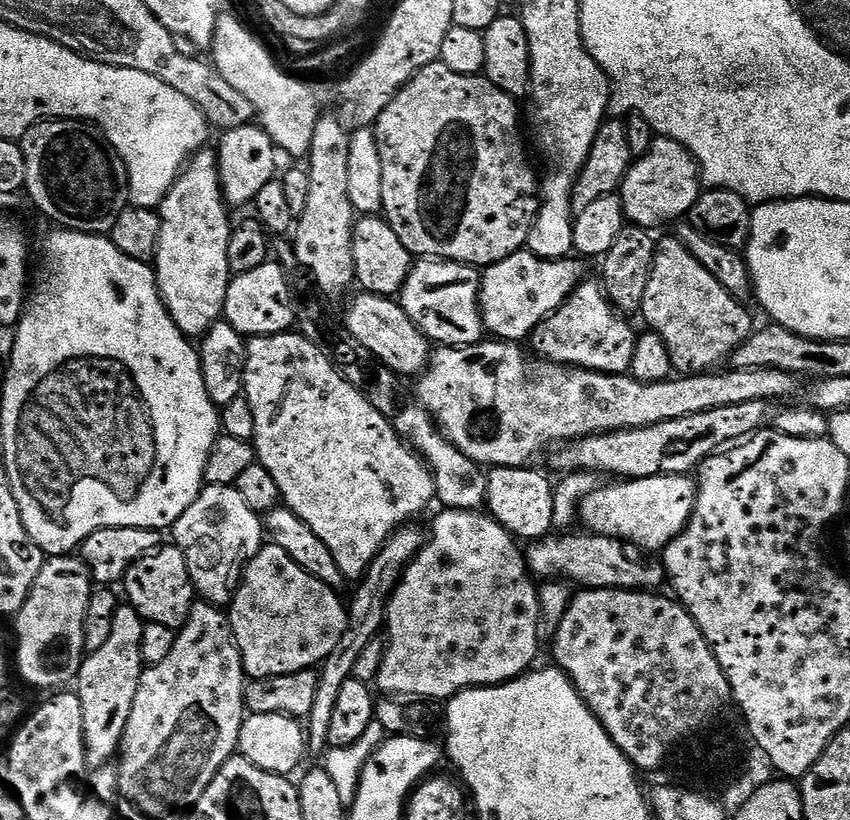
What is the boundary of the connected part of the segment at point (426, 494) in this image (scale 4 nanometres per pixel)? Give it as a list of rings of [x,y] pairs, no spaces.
[[[289,330],[277,336],[253,336],[247,346],[242,394],[254,410],[257,461],[278,482],[281,501],[326,542],[345,581],[359,581],[393,532],[415,521],[416,515],[436,500],[432,470],[401,440],[388,419],[374,410],[368,397],[342,375],[319,344]]]

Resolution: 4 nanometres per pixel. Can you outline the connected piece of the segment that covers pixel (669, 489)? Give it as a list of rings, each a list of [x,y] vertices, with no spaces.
[[[691,475],[682,476],[651,476],[634,480],[625,479],[623,482],[614,482],[618,484],[608,484],[598,486],[592,492],[589,492],[580,502],[579,519],[584,520],[584,524],[589,533],[598,536],[613,536],[640,549],[645,554],[663,553],[674,538],[678,536],[690,522],[692,511],[696,505],[697,481]]]

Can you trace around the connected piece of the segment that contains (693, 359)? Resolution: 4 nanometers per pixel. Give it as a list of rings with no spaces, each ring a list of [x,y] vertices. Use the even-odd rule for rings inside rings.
[[[677,238],[661,239],[656,245],[656,257],[650,274],[650,286],[646,286],[646,298],[642,298],[639,315],[644,316],[647,327],[656,332],[666,342],[670,350],[673,369],[686,376],[695,376],[715,369],[729,359],[735,348],[754,331],[752,316],[745,305],[736,300],[723,288],[718,278],[714,278],[702,263],[698,262],[690,250]]]

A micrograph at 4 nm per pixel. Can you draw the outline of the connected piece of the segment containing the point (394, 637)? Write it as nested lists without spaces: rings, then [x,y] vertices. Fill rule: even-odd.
[[[449,508],[441,511],[441,513],[441,516],[433,522],[432,532],[430,528],[430,535],[425,539],[420,553],[404,569],[404,574],[400,577],[400,582],[396,585],[394,594],[388,603],[386,651],[380,672],[374,681],[375,687],[377,689],[380,687],[379,691],[384,694],[394,696],[414,694],[415,696],[424,696],[433,702],[444,702],[460,692],[465,692],[468,688],[482,688],[489,684],[505,684],[507,680],[514,680],[518,676],[523,676],[537,663],[537,661],[535,662],[536,655],[540,652],[540,640],[542,641],[540,589],[532,573],[528,571],[528,561],[516,537],[509,534],[490,514],[485,514],[480,510],[467,512],[466,510]]]

